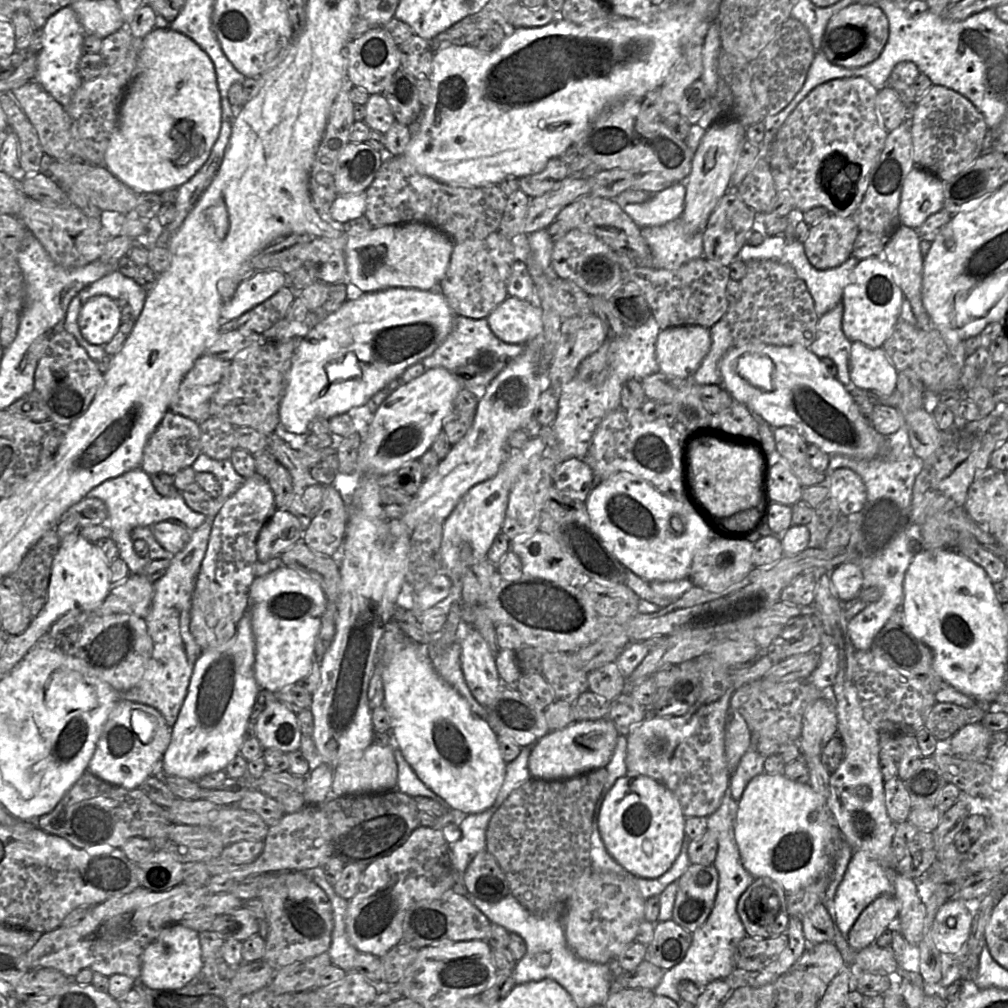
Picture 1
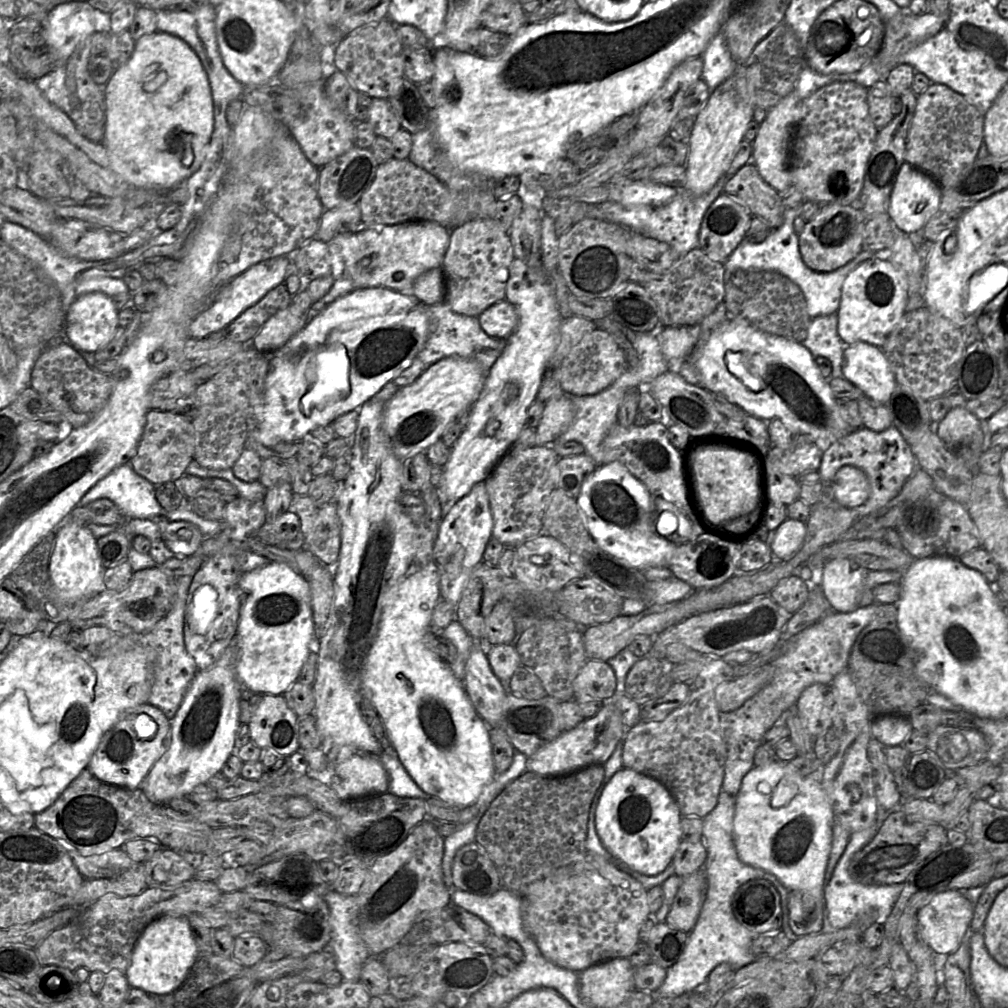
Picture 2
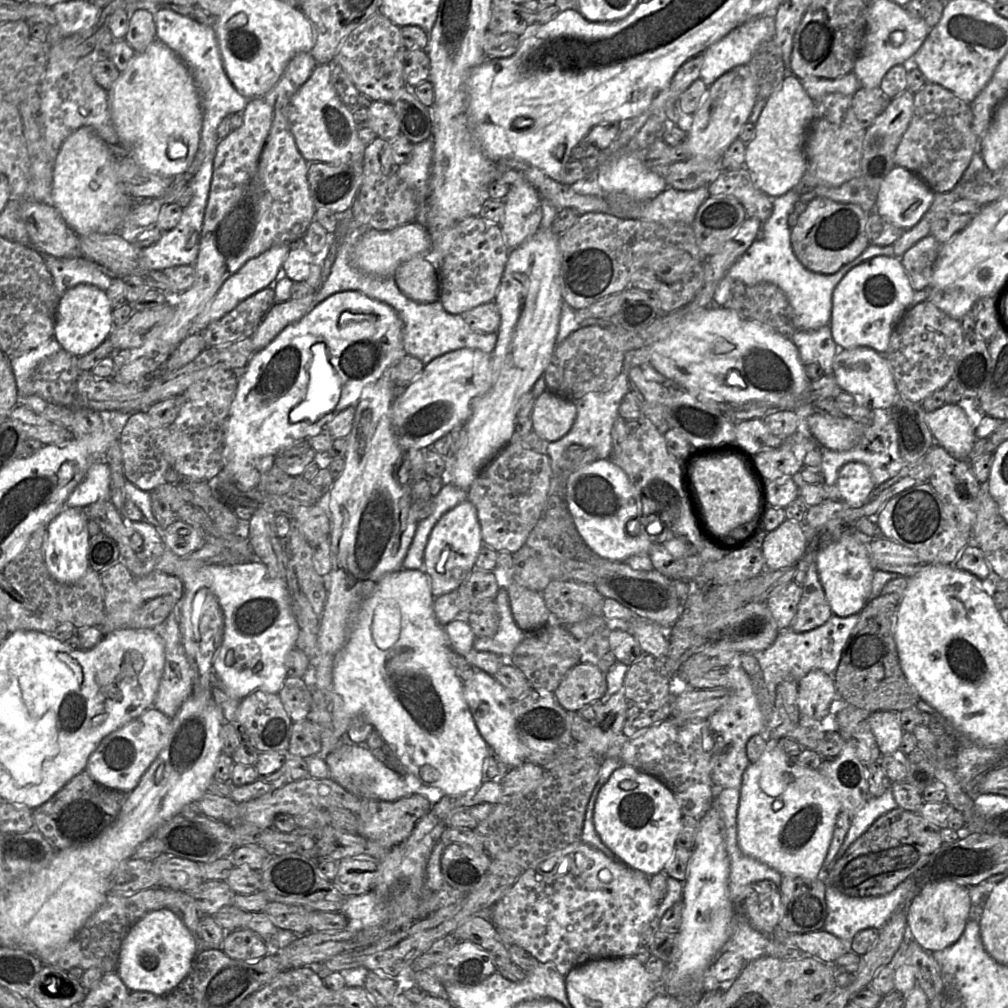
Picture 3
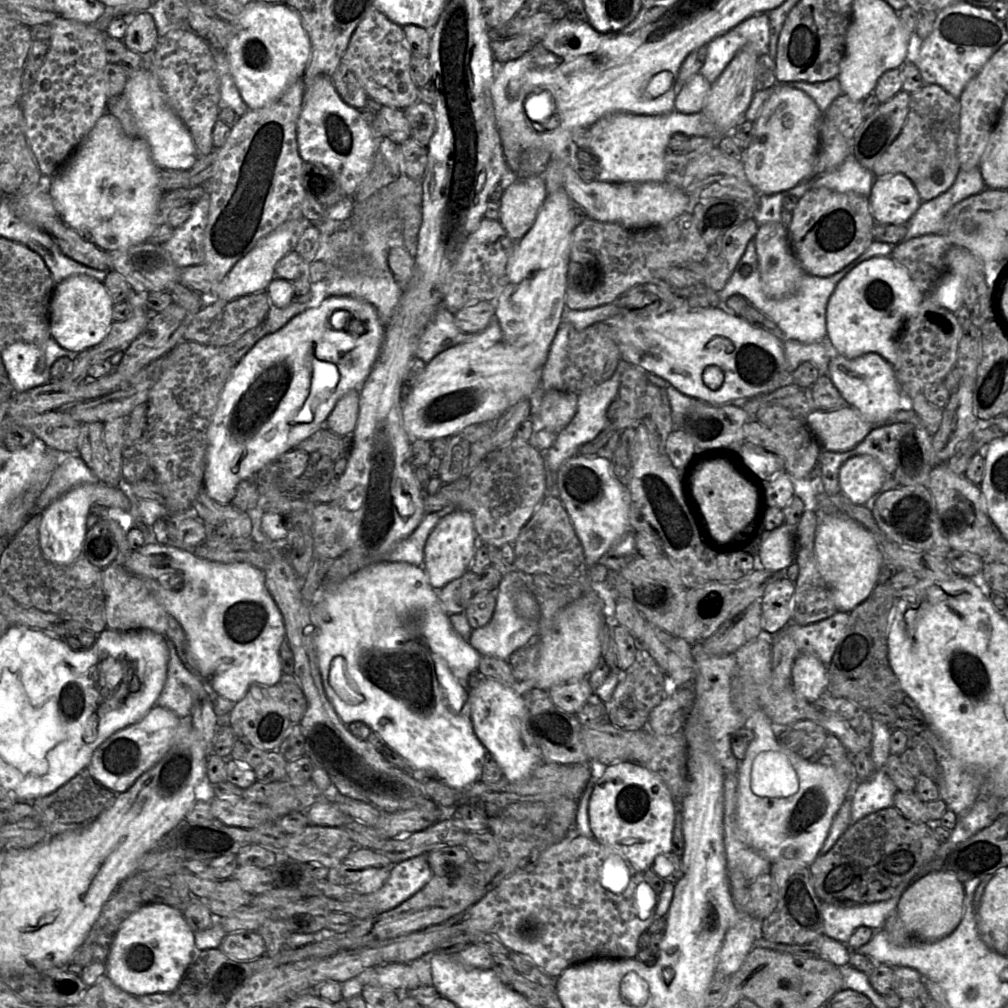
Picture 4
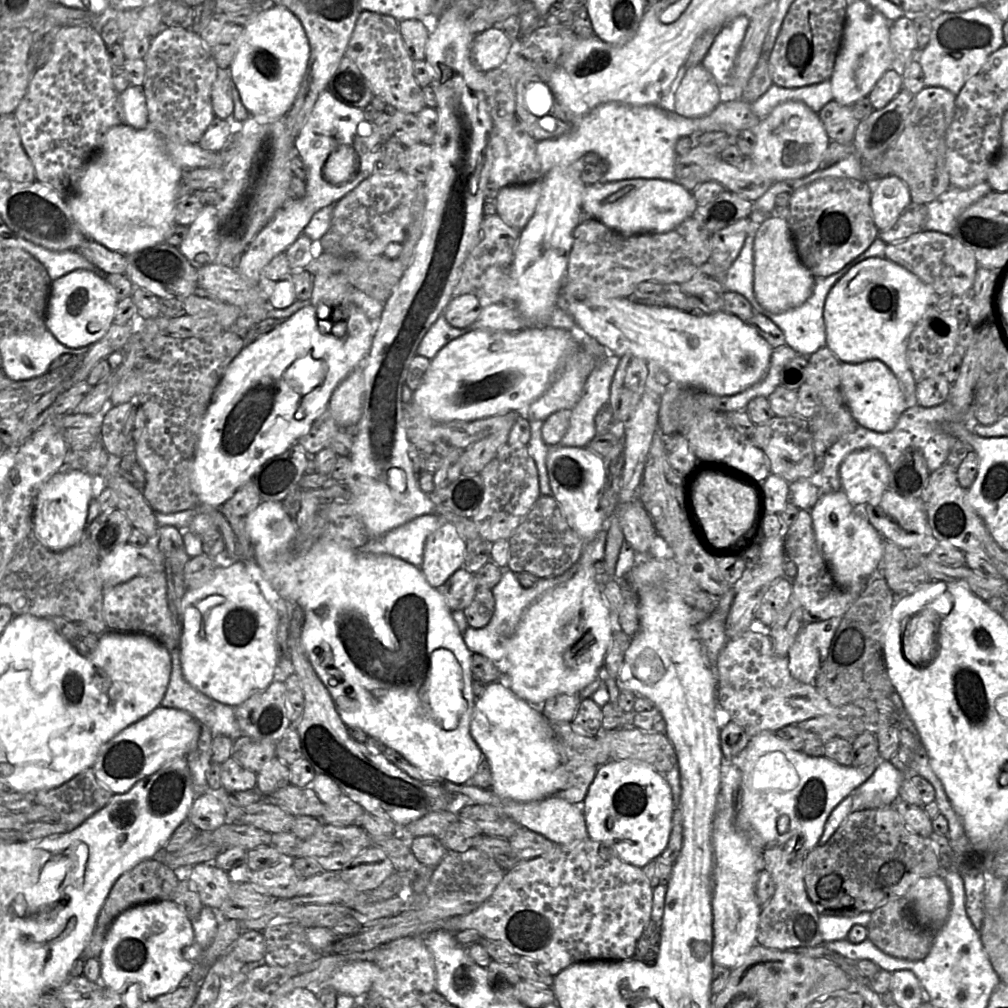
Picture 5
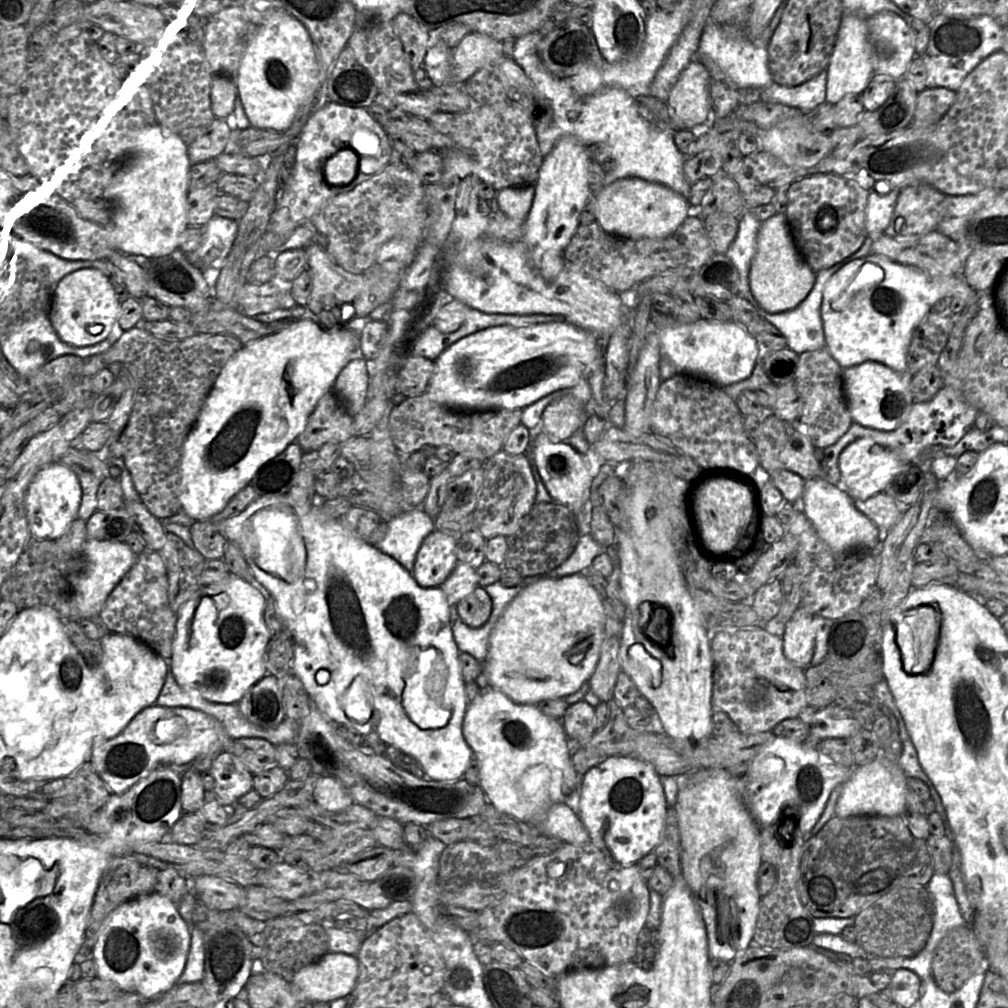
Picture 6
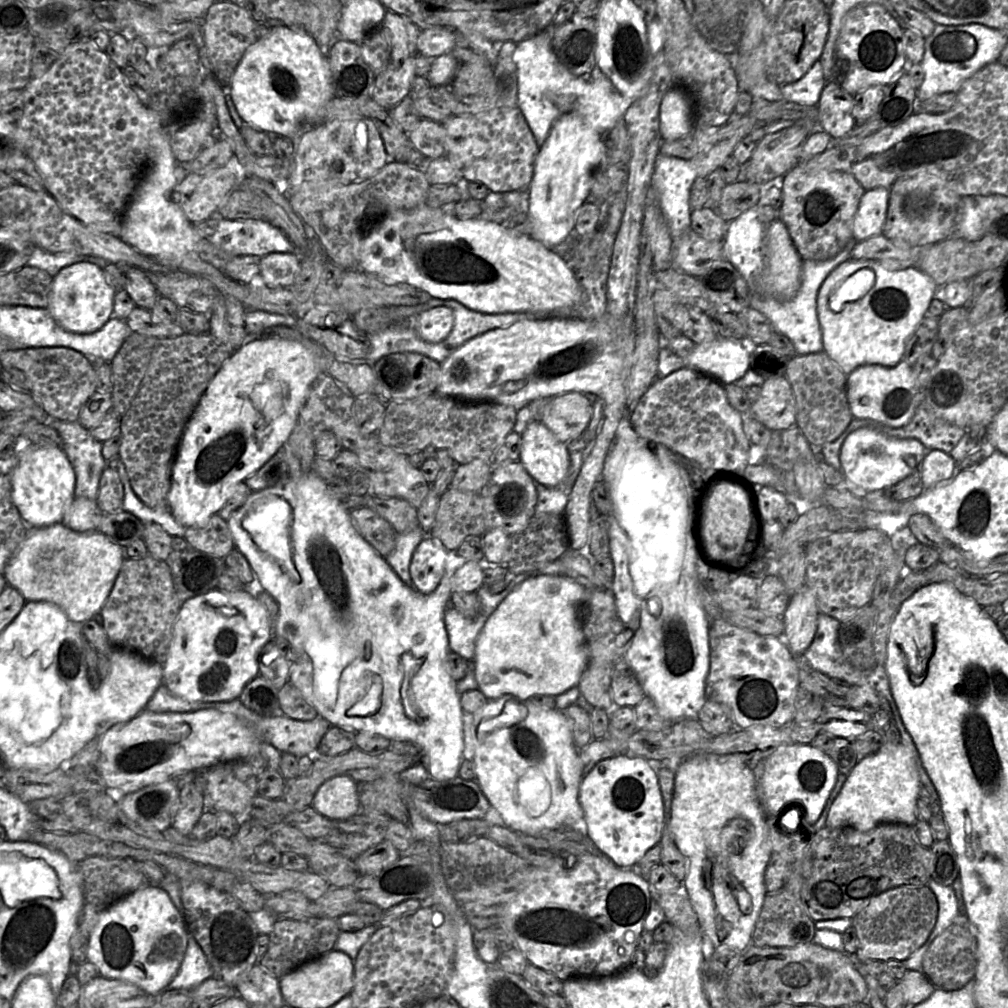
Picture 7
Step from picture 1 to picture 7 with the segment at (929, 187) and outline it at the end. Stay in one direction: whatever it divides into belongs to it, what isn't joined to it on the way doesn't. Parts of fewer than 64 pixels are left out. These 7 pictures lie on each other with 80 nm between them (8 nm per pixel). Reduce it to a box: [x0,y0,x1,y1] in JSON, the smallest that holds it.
[853,187,889,241]

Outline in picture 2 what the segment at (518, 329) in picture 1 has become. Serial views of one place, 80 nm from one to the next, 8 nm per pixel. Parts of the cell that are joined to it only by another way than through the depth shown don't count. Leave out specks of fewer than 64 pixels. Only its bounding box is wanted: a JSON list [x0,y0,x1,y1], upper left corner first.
[477,299,518,339]

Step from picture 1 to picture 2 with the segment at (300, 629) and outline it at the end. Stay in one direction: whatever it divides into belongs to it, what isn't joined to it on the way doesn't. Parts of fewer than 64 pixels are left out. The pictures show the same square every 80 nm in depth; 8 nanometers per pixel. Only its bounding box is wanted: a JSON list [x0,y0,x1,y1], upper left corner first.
[234,563,314,695]

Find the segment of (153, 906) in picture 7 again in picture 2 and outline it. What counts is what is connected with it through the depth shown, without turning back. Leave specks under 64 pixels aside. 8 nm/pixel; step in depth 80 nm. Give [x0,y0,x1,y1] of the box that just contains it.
[125,916,199,995]

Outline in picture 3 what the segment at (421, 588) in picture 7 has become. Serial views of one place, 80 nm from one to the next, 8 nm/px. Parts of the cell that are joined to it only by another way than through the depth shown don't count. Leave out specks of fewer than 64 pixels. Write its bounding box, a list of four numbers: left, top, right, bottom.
[423,499,482,598]

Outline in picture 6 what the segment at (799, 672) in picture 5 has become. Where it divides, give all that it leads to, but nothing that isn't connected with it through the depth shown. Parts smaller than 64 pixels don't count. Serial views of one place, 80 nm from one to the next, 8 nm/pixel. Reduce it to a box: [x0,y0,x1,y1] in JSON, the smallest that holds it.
[783,606,815,669]

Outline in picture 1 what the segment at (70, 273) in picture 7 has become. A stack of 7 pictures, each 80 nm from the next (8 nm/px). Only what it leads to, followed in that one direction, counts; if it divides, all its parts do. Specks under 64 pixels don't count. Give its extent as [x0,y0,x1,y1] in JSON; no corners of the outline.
[78,295,121,346]

